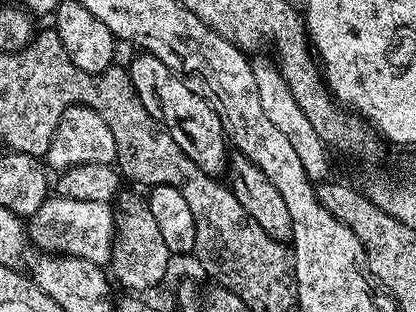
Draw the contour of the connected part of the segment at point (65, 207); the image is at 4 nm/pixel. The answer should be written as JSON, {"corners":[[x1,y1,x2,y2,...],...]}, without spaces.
{"corners":[[59,195,49,196,47,201,42,203,42,207,38,207,38,211,34,211,34,215,30,218,27,218,26,221,26,237,29,242,32,241,34,244,40,248,40,251,43,251,48,255,63,255,65,257,81,257,86,259,90,263,99,265,101,267,107,266,112,260,112,235,114,232,114,209,113,206,109,203,90,203,89,201,83,201,82,199,70,199,69,197,62,197]]}

